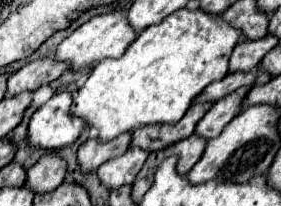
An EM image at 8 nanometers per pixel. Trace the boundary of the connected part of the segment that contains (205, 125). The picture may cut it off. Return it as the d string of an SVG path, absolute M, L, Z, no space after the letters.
M251 87L237 89L235 93L223 97L219 103L213 103L211 109L205 113L205 117L197 123L195 135L203 137L203 139L217 137L223 131L223 127L239 113L239 101L243 101L243 97L247 95L249 89Z

